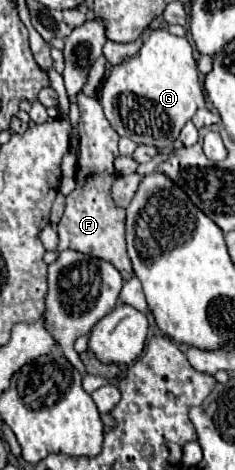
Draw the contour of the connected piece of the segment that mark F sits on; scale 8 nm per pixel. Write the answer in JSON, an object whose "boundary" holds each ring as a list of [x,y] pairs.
{"boundary":[[[83,92],[77,94],[79,104],[79,160],[77,160],[77,186],[67,196],[65,212],[59,222],[59,246],[57,250],[77,250],[81,254],[89,254],[101,258],[105,262],[113,262],[117,270],[121,270],[123,280],[127,282],[133,276],[131,260],[125,250],[125,208],[119,208],[111,196],[111,186],[117,180],[117,172],[113,160],[119,156],[119,134],[109,126],[105,112],[101,110],[101,102],[97,98],[89,98]]]}

